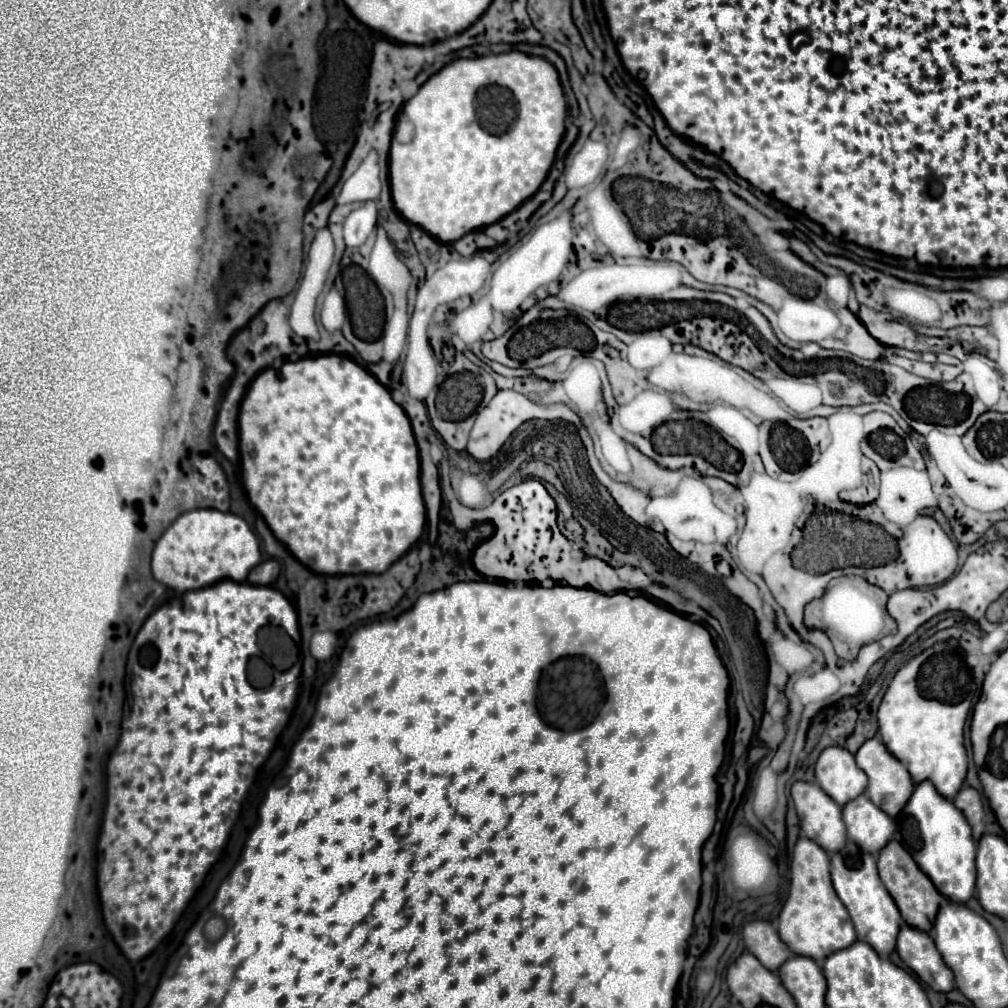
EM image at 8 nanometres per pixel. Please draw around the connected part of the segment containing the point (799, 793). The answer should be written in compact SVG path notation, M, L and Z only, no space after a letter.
M797 781L791 797L799 815L801 835L819 843L825 851L839 851L845 845L845 825L841 805L831 801L817 783Z

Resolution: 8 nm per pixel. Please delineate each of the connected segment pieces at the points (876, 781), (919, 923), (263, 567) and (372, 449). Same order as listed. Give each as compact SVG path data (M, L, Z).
M879 735L867 739L859 751L855 753L857 765L865 771L869 783L865 789L865 795L871 797L871 801L875 801L875 805L879 805L887 815L895 817L899 813L899 809L903 809L903 805L907 803L907 797L911 797L911 789L913 789L913 781L911 775L907 773L905 765L889 753L889 749L883 745L883 741L879 741Z
M889 841L885 845L883 853L879 853L877 867L879 867L879 877L881 877L883 885L887 887L887 891L891 893L893 901L897 903L903 919L915 929L929 931L935 921L935 915L939 911L939 903L941 903L941 895L935 889L935 885L931 883L931 879L925 873L921 873L921 869L915 865L913 857L897 841Z
M267 559L259 563L255 569L251 569L247 581L253 585L271 585L279 575L279 563L275 559Z
M317 355L299 359L295 363L287 361L279 369L265 369L251 383L239 413L239 453L243 467L243 485L251 505L263 515L265 523L303 565L315 573L325 575L355 575L355 573L383 573L391 563L405 555L415 541L421 537L425 525L425 505L419 485L419 455L411 423L405 411L391 399L389 391L375 381L375 377L359 367L345 355Z

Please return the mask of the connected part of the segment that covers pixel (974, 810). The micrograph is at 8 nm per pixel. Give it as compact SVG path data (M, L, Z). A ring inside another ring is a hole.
M965 785L953 799L955 807L963 811L963 815L967 817L971 829L973 829L973 839L979 841L979 837L983 835L983 829L985 829L985 823L983 823L983 803L981 803L981 795Z

